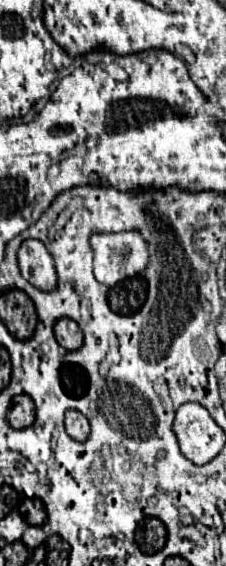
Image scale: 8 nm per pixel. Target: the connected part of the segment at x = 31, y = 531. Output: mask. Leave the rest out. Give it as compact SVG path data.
M28 526L26 532L22 534L22 542L26 544L28 550L34 550L44 540L46 540L46 532L44 532L44 528L38 528L38 526Z

